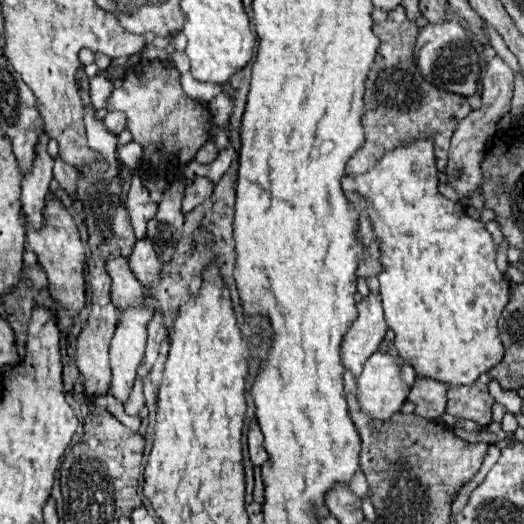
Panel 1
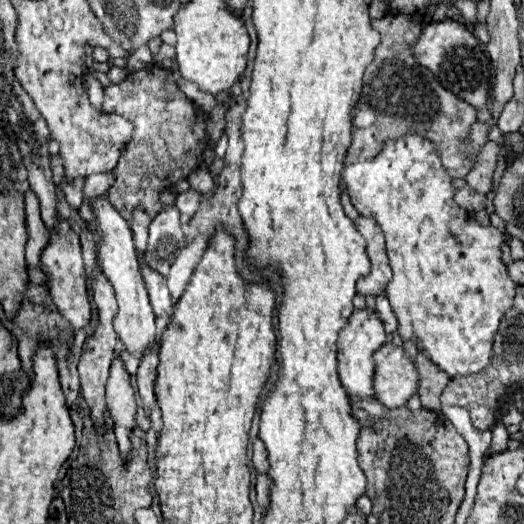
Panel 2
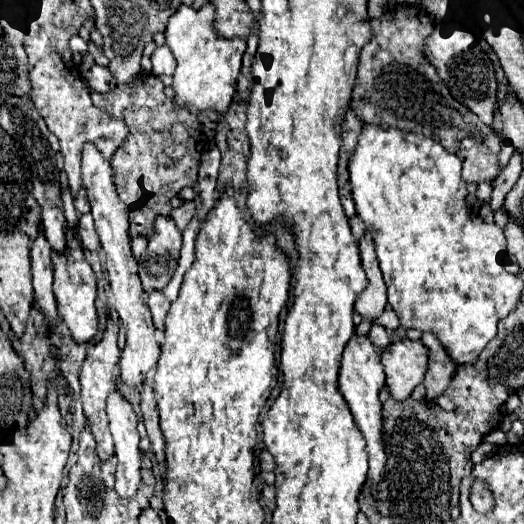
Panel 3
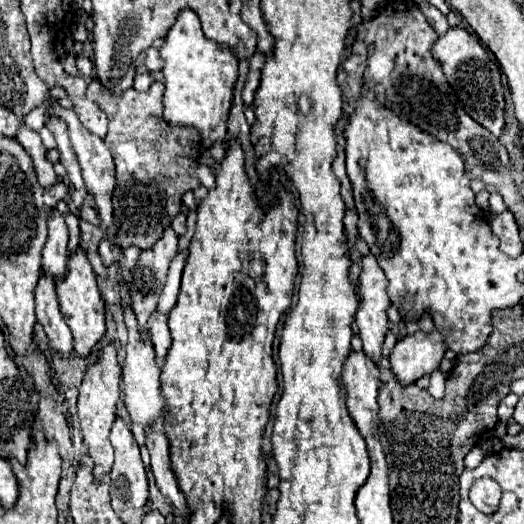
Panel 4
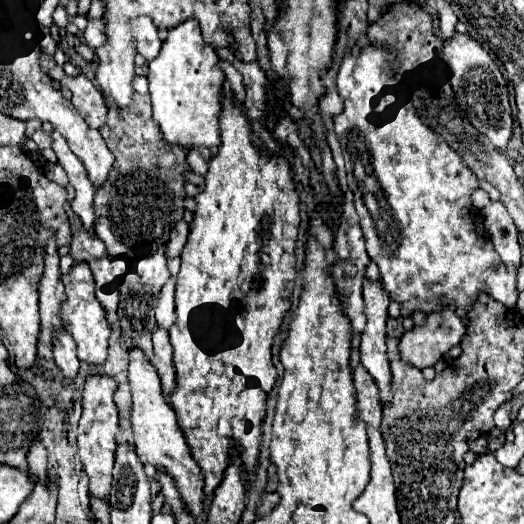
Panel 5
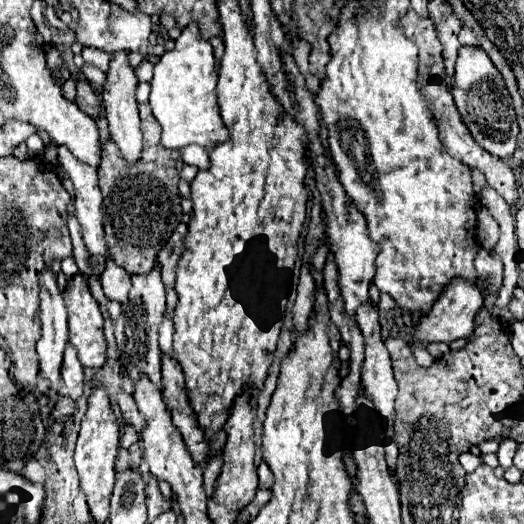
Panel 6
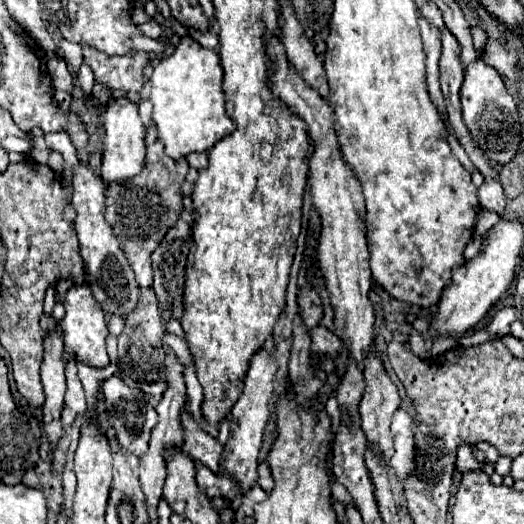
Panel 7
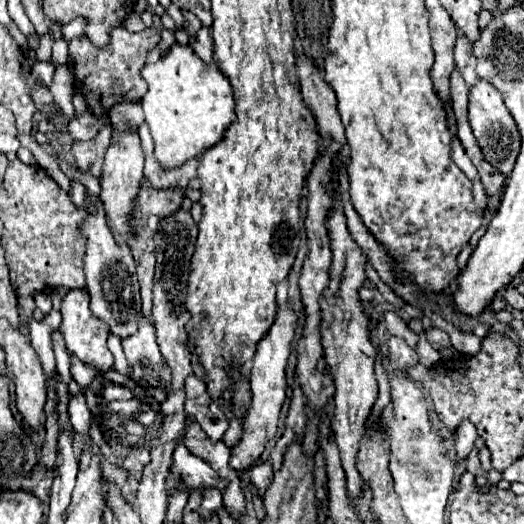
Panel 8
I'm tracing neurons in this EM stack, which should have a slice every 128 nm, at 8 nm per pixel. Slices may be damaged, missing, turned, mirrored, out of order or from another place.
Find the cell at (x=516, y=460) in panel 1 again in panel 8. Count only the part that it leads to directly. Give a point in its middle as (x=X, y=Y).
(x=496, y=520)

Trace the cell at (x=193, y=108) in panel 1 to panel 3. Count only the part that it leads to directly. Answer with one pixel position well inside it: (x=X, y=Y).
(x=163, y=154)

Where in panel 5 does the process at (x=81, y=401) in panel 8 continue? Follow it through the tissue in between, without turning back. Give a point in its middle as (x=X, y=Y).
(x=64, y=347)

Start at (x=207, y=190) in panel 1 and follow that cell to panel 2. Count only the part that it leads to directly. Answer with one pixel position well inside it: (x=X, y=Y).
(x=189, y=202)

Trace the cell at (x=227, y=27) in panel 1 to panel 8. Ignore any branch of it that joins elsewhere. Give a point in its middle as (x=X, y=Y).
(x=189, y=105)

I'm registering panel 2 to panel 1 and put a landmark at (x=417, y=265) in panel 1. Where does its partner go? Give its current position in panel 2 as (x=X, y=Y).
(x=417, y=265)

